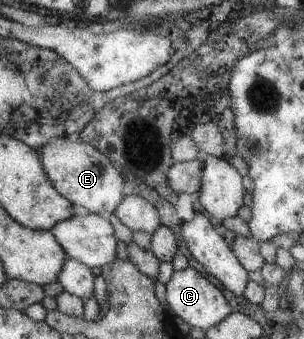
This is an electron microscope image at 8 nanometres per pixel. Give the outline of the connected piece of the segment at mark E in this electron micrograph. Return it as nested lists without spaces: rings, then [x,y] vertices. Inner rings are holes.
[[[57,137],[46,142],[36,152],[54,189],[75,209],[106,216],[114,213],[116,206],[122,202],[123,173],[116,170],[115,165],[92,146],[82,144],[78,138],[70,140]]]

